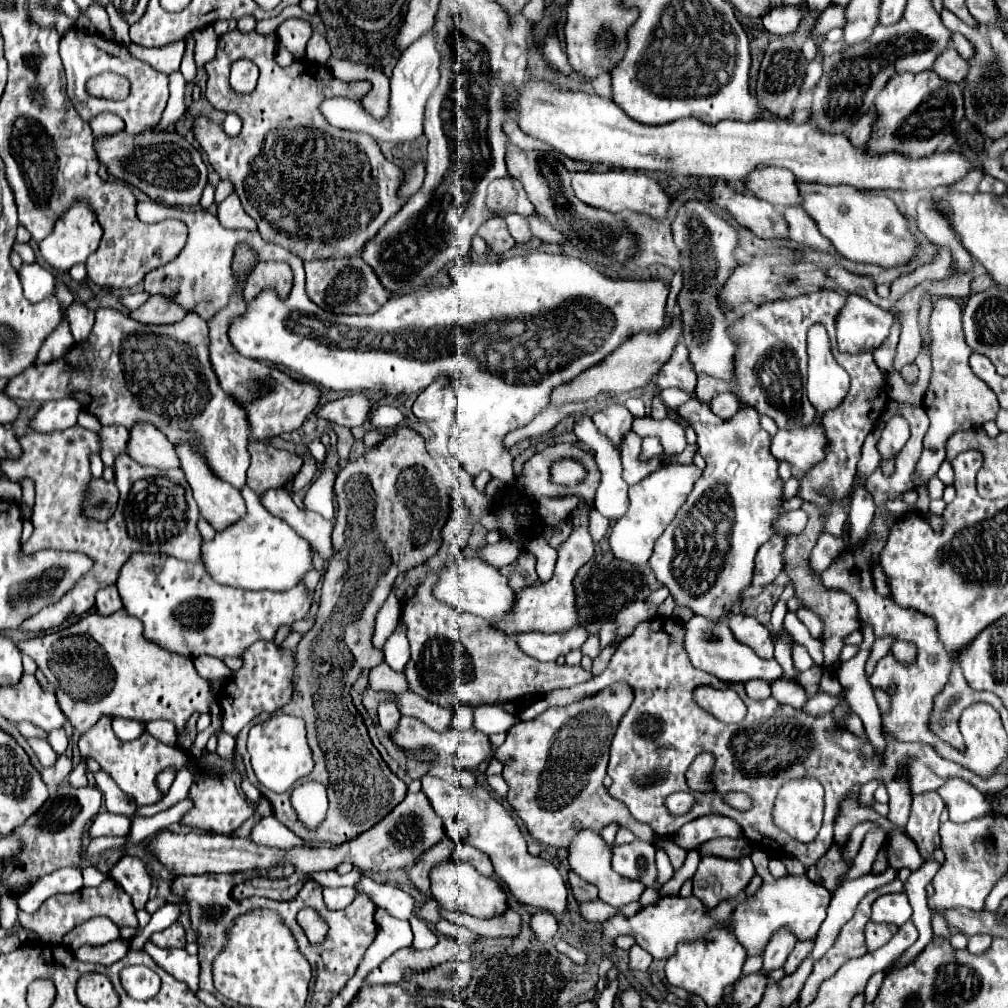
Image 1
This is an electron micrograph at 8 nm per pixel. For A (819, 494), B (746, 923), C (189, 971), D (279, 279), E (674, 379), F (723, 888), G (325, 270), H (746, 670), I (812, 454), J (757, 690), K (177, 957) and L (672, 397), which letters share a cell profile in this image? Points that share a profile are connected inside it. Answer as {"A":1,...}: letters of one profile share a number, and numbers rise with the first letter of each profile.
{"A":1,"B":2,"C":3,"D":4,"E":5,"F":6,"G":7,"H":8,"I":9,"J":10,"K":3,"L":11}

